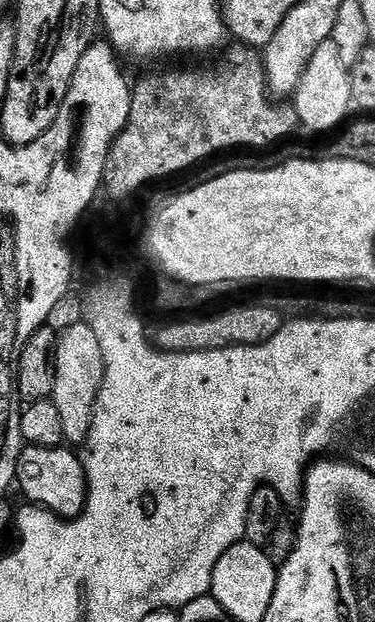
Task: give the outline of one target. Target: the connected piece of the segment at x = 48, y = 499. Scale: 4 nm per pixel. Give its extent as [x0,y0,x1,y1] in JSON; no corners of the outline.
[17,445,86,517]

